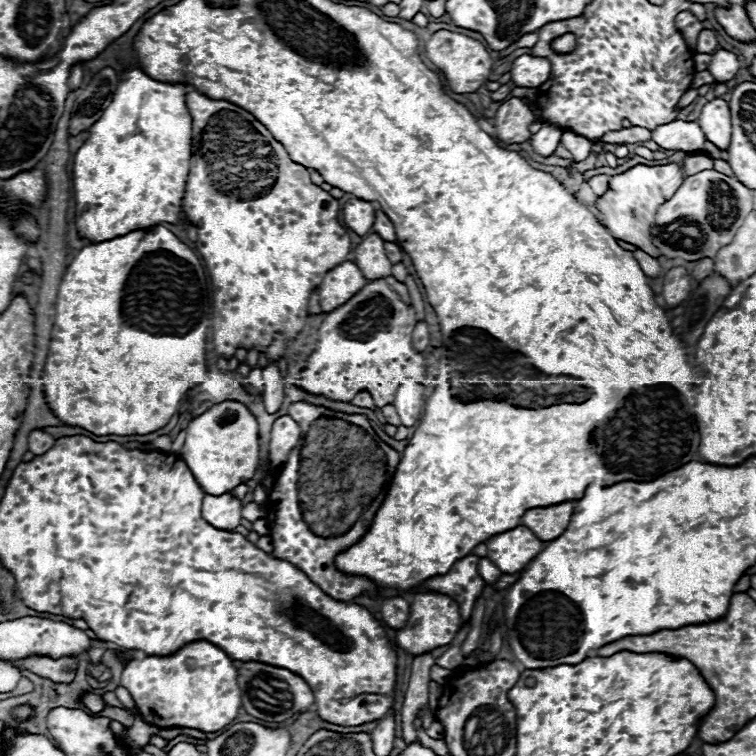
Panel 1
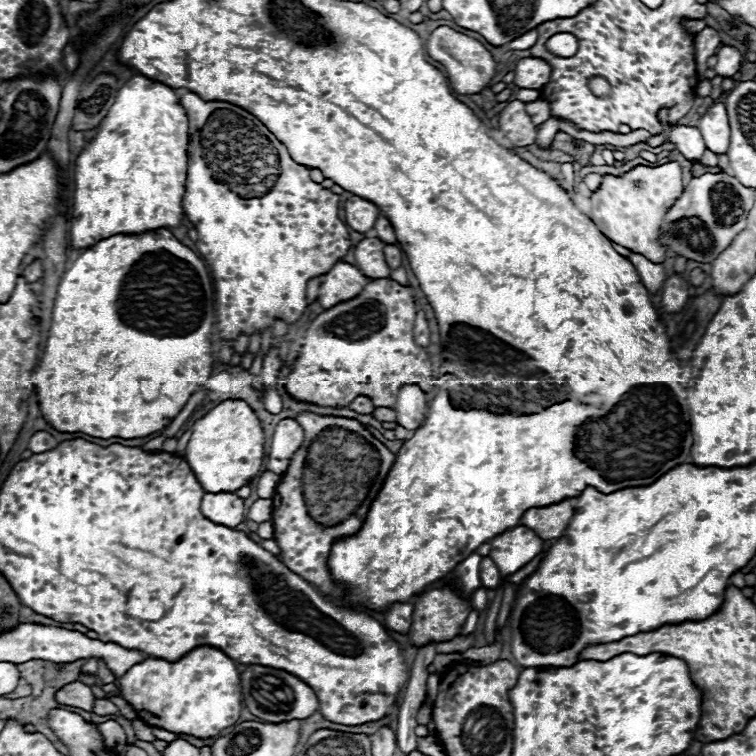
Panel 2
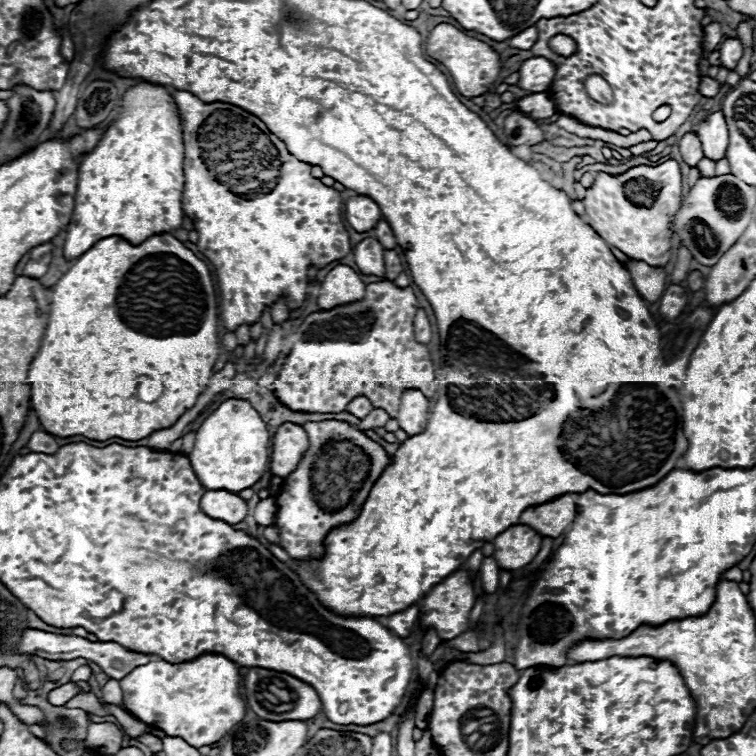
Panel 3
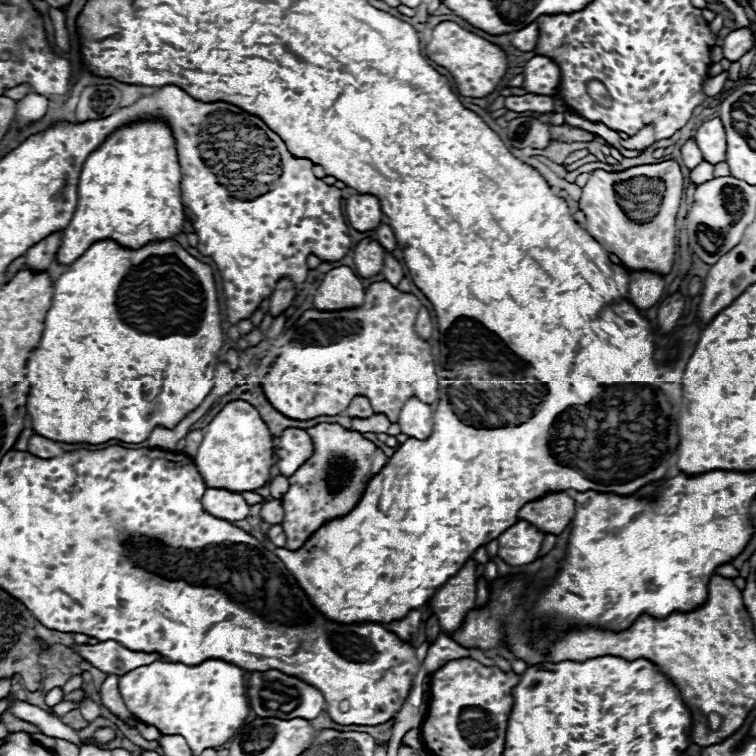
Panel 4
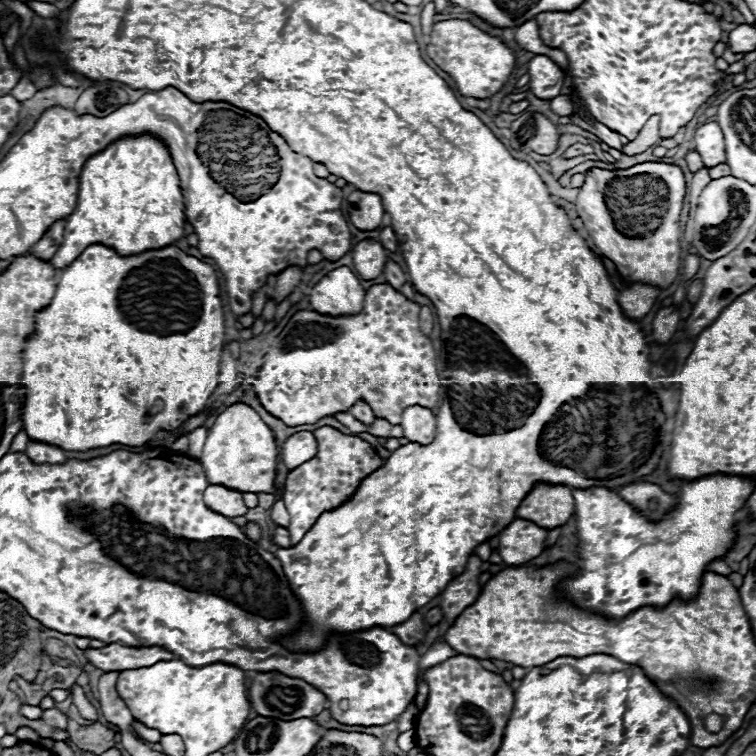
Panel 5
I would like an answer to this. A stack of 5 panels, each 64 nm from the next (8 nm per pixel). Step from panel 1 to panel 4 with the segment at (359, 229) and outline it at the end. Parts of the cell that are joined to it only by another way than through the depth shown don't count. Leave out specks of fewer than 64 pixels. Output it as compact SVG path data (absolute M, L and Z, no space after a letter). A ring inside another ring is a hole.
M356 194L346 202L346 216L354 230L366 232L376 228L382 222L382 208L376 196L372 194Z

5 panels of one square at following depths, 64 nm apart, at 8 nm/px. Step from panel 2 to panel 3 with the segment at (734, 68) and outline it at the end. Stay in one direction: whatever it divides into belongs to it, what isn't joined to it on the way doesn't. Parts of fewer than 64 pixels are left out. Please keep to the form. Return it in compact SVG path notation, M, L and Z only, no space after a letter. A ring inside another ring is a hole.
M728 38L720 44L720 64L728 70L734 70L738 60L742 58L742 44L738 38Z

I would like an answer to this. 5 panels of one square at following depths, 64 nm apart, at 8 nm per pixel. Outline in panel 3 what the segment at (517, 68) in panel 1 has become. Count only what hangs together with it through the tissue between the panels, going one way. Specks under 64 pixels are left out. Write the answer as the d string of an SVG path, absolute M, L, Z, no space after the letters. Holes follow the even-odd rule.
M542 56L524 60L518 70L520 72L518 86L528 92L546 92L548 86L552 84L552 76L546 76L548 70L552 70L552 62L548 62Z

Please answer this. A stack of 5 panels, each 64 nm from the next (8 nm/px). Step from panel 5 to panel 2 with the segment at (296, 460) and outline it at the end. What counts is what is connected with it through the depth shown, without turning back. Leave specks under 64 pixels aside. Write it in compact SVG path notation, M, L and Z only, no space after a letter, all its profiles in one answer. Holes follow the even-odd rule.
M292 418L280 420L272 434L266 470L274 474L284 474L286 468L290 466L294 452L302 446L302 442L304 442L304 430L300 428L300 424Z

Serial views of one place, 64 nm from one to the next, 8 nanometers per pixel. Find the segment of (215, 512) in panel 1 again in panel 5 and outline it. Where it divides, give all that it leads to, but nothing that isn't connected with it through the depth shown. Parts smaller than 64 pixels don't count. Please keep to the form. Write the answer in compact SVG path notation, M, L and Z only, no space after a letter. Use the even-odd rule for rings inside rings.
M210 484L204 490L204 504L210 510L214 510L226 518L244 516L248 512L248 508L242 500L242 492L236 492L236 490L224 488L224 486L214 486L214 484Z

